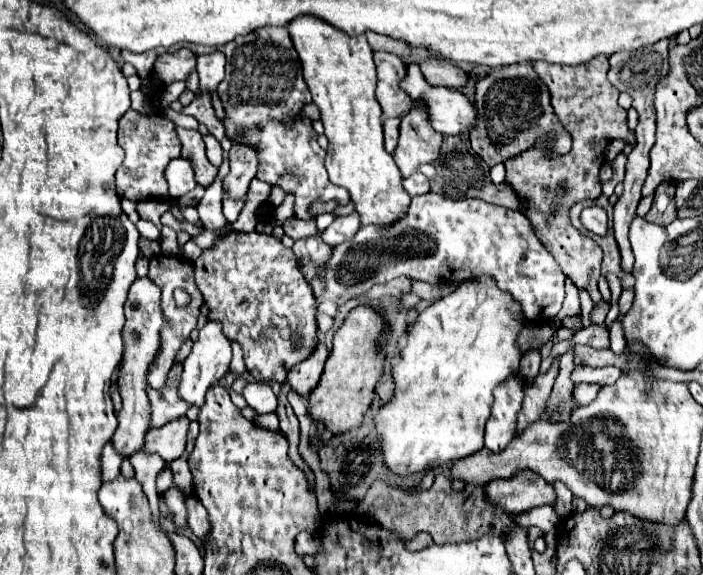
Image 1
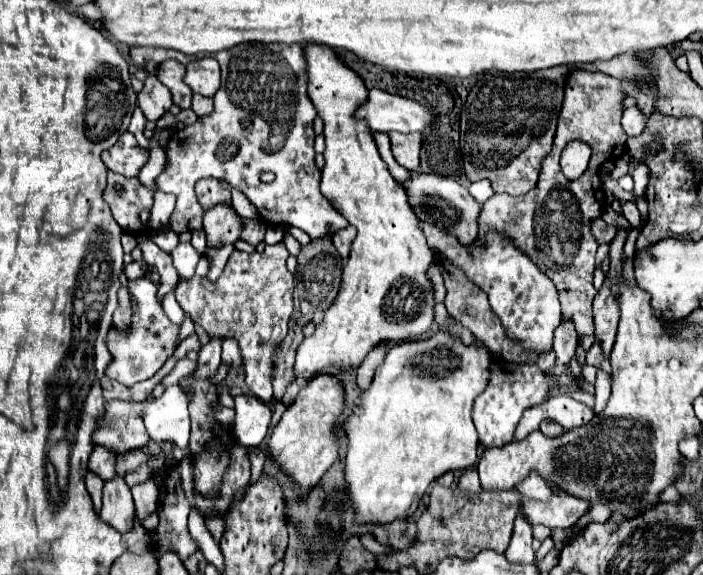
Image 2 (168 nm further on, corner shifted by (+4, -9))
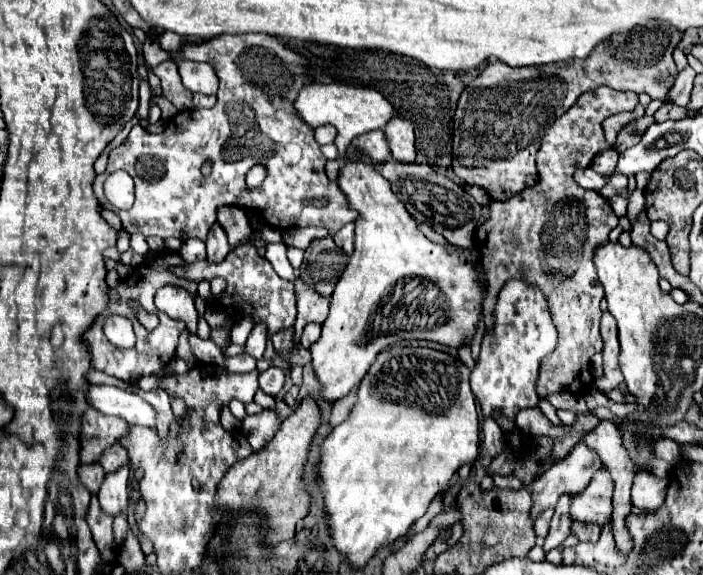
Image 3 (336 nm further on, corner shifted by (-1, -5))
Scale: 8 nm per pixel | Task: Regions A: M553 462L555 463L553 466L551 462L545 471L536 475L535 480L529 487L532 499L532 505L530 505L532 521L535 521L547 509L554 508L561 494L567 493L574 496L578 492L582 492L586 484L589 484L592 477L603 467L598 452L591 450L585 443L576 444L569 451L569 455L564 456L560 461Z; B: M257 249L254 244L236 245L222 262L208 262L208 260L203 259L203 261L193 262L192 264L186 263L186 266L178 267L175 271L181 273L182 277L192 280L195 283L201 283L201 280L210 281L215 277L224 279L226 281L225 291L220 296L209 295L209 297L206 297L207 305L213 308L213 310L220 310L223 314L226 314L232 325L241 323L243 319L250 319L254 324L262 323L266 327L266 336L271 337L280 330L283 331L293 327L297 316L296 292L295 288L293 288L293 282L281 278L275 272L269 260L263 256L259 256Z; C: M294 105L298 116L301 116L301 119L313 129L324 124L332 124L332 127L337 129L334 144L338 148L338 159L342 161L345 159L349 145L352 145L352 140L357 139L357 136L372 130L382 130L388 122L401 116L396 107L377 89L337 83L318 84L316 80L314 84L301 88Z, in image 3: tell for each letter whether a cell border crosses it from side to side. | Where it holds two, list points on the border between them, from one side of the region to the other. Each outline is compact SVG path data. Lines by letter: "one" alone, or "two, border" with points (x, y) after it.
A: one
B: one
C: one

